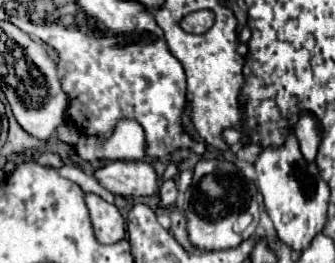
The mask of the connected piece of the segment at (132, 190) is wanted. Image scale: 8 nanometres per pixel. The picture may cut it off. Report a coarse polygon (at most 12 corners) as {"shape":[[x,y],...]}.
{"shape":[[107,161],[95,179],[123,197],[153,197],[149,161]]}

